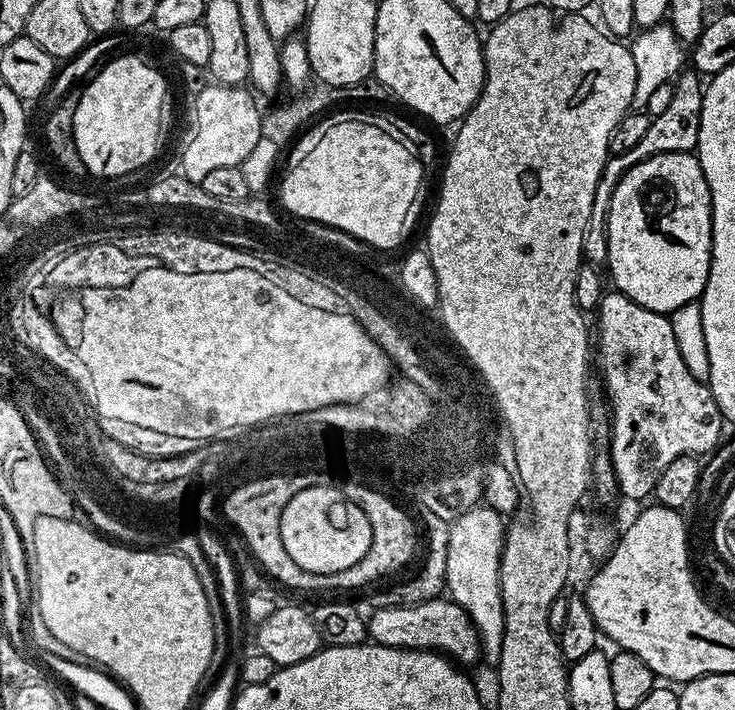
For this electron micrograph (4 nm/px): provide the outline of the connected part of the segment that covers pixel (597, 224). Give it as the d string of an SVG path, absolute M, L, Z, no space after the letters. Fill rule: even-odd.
M684 70L673 81L670 103L662 110L661 114L653 116L649 130L645 137L634 146L633 150L626 151L622 155L611 155L604 164L603 172L599 176L598 186L595 188L594 206L591 207L590 222L586 224L583 234L582 258L585 263L595 269L601 269L608 260L607 223L609 202L617 182L623 176L626 169L632 168L649 156L657 156L659 153L692 152L697 146L698 130L701 128L701 108L704 101L703 83L701 77L692 70Z

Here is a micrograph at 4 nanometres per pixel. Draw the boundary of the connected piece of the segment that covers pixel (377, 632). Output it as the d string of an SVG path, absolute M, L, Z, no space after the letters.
M451 598L422 601L416 605L377 608L367 617L367 639L373 644L391 648L416 648L420 652L438 652L457 665L472 664L481 659L480 639L472 619Z

